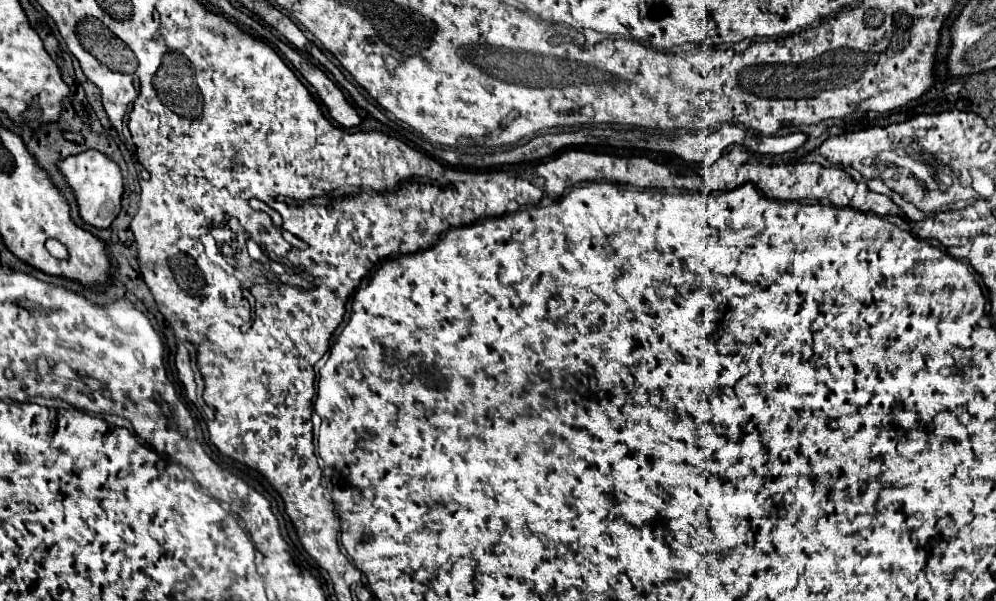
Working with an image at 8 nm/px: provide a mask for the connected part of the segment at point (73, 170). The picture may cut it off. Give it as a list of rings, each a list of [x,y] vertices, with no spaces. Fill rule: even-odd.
[[[88,149],[84,153],[70,155],[68,159],[60,161],[58,167],[66,175],[70,187],[76,193],[82,219],[88,225],[94,225],[98,229],[108,229],[120,213],[120,201],[124,193],[124,177],[122,177],[122,169],[118,167],[118,163],[96,149]]]

